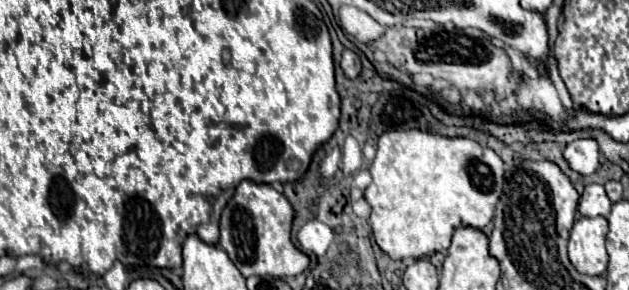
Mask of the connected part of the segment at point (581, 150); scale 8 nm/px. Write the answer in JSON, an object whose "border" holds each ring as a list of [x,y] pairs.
{"border":[[[575,139],[565,147],[565,159],[571,169],[581,175],[591,175],[599,167],[599,143],[595,139]]]}

